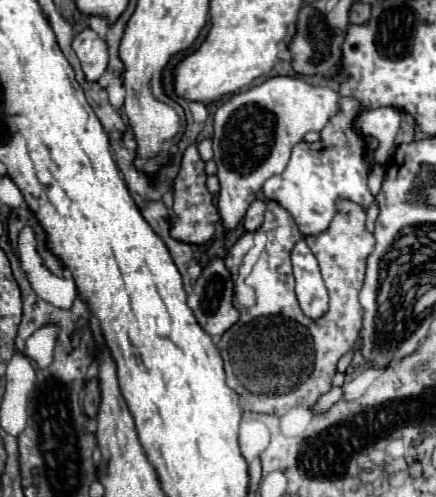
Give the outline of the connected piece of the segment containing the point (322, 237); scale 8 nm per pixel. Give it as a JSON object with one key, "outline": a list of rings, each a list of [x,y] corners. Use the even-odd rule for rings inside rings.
{"outline":[[[340,200],[338,214],[332,220],[330,228],[318,236],[304,238],[298,232],[296,222],[292,220],[292,216],[286,208],[282,208],[278,202],[266,204],[264,224],[254,232],[254,246],[251,248],[251,250],[259,249],[260,255],[254,262],[247,260],[248,254],[245,256],[235,282],[235,299],[242,305],[240,320],[230,330],[226,330],[216,344],[220,350],[220,356],[224,360],[228,386],[242,398],[242,404],[240,404],[242,410],[284,416],[294,406],[312,406],[322,394],[326,394],[332,388],[332,378],[336,374],[336,362],[346,352],[352,350],[352,346],[358,340],[358,332],[360,332],[360,324],[362,324],[362,306],[358,302],[358,292],[360,292],[362,280],[364,280],[366,258],[368,258],[370,250],[374,248],[374,236],[370,232],[366,232],[364,222],[366,222],[366,212],[358,204]],[[300,238],[304,238],[308,242],[308,248],[316,256],[316,260],[320,264],[320,272],[322,272],[326,288],[328,288],[328,296],[330,296],[330,308],[324,314],[324,318],[318,318],[318,320],[304,316],[304,312],[298,306],[296,294],[294,294],[290,252]],[[238,280],[244,281],[248,293],[239,293]]]}

